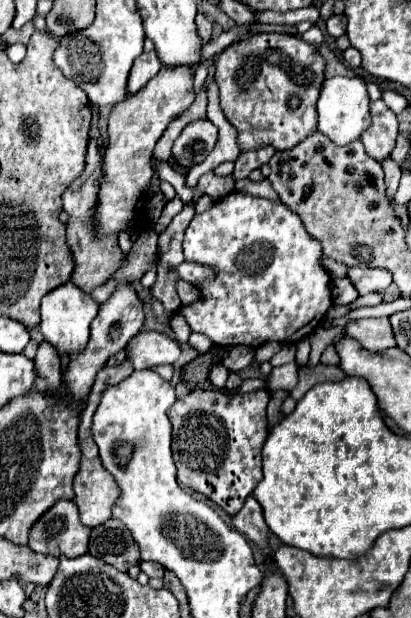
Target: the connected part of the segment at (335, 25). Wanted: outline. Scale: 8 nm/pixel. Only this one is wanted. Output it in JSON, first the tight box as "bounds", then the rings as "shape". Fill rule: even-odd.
{"bounds":[326,16,346,38],"shape":[[[332,16],[332,18],[326,22],[326,26],[328,26],[328,34],[332,34],[334,38],[338,38],[338,36],[344,34],[346,20],[344,20],[344,16]]]}

